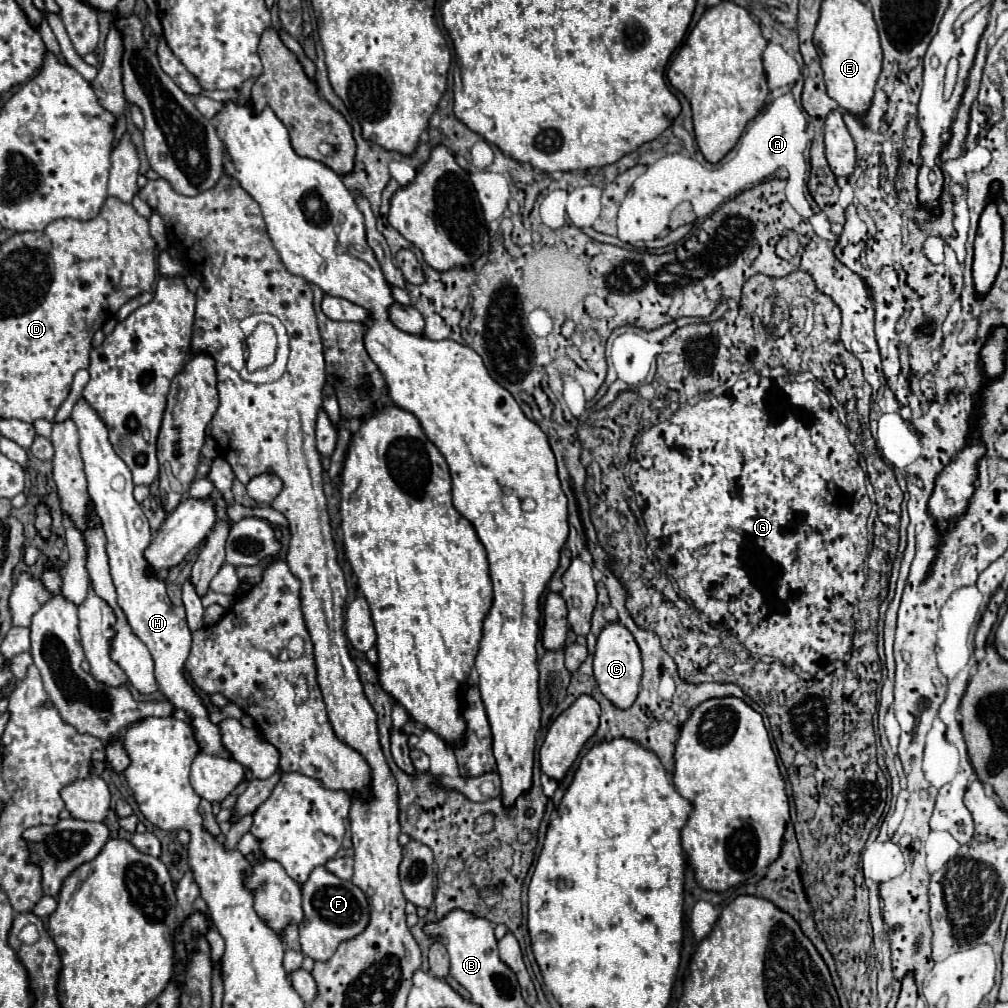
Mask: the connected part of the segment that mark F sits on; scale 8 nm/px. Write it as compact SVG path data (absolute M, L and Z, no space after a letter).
M317 867L303 883L303 911L305 921L299 925L301 949L315 961L331 959L339 943L357 937L369 923L369 903L365 893L351 881L335 877L325 867Z

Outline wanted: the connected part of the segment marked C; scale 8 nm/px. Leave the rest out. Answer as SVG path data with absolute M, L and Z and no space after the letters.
M609 623L601 631L597 639L595 659L593 659L593 671L603 697L609 699L615 707L629 709L635 703L639 693L639 683L641 683L641 651L633 635L621 623Z

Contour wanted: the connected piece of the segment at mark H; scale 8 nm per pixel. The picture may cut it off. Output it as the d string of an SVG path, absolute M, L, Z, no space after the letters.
M81 397L73 411L71 419L75 421L79 429L79 447L81 457L85 463L85 475L87 475L87 489L89 495L97 507L97 515L101 517L103 529L107 533L107 553L109 553L109 565L111 565L111 577L119 595L119 605L133 629L133 633L147 645L147 649L153 655L155 661L155 677L159 683L161 693L167 697L167 701L183 709L189 715L195 739L203 753L231 759L233 755L225 749L221 743L221 729L217 723L209 719L209 711L203 705L201 697L195 693L191 683L187 681L183 667L189 655L191 647L191 633L185 625L185 609L175 607L165 591L165 581L151 573L151 565L145 559L145 549L151 543L151 529L147 523L145 513L133 499L133 481L131 471L125 465L125 461L113 451L109 439L107 439L107 425L99 417L99 413Z

